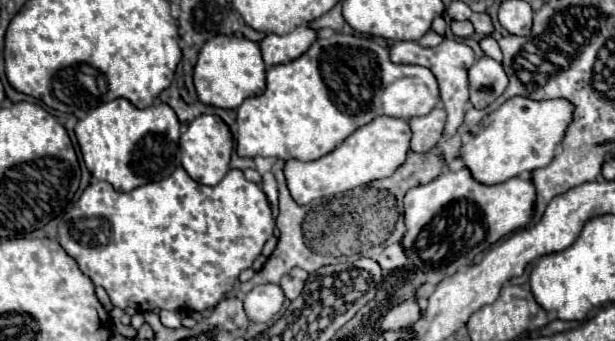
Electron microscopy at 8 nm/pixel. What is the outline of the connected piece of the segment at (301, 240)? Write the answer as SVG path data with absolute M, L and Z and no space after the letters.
M410 152L406 162L388 178L384 180L374 180L366 186L358 186L354 190L348 190L338 196L328 196L310 202L308 206L298 206L288 188L286 180L282 174L284 162L278 160L272 166L272 174L278 182L278 192L280 192L280 202L278 202L278 218L276 226L282 232L278 238L278 246L272 252L272 256L266 262L266 268L254 274L252 280L242 284L242 292L250 292L258 284L278 284L280 278L294 266L306 270L306 272L316 272L320 266L326 266L328 260L332 258L348 258L348 260L358 260L358 258L374 258L382 252L382 248L400 242L404 234L404 210L402 210L402 198L412 186L428 184L432 182L444 168L444 160L436 152L426 152L426 154L416 154Z

